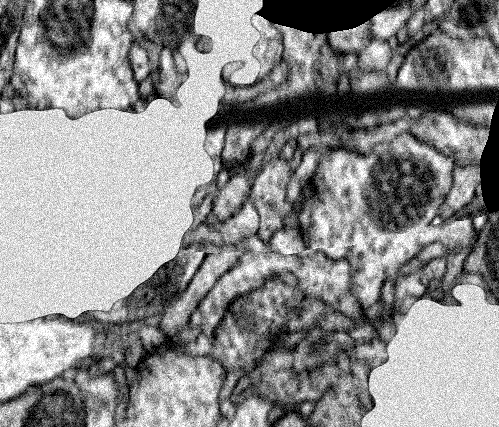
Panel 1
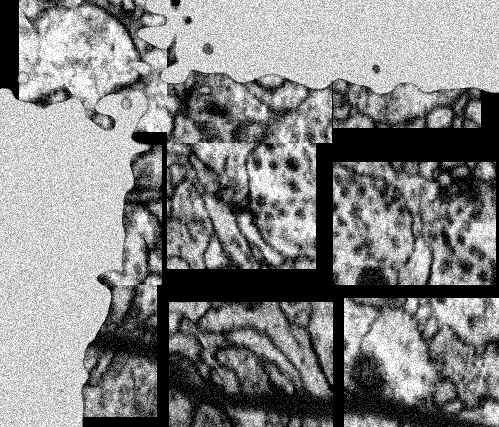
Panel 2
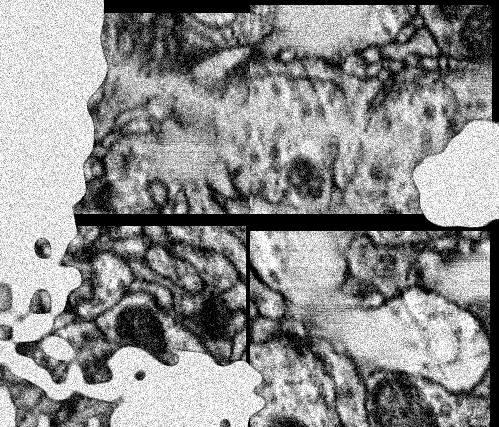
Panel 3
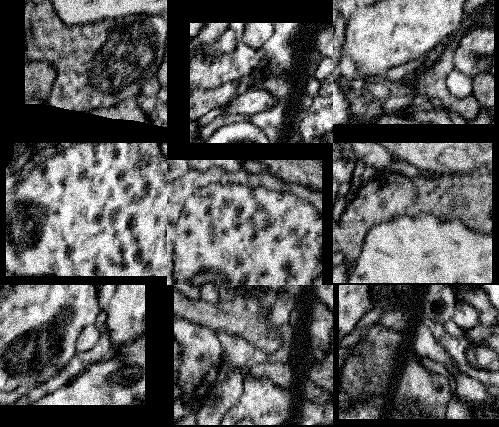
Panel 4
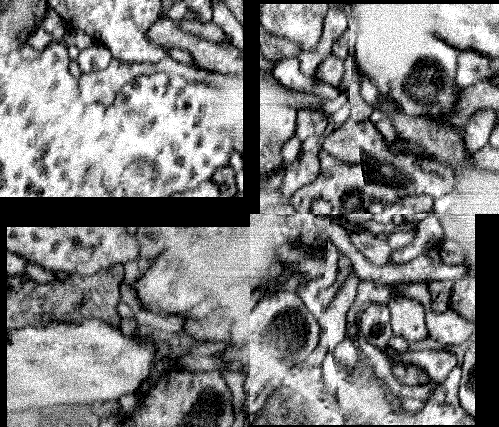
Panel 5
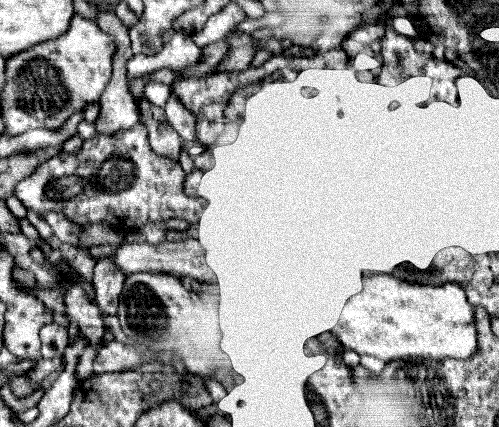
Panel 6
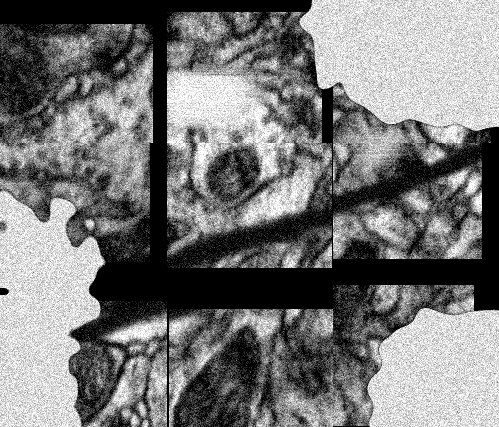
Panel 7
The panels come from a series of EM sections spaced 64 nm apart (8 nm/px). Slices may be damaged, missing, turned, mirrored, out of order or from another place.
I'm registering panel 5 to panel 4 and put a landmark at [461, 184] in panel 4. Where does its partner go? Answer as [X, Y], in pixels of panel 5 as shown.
[82, 285]

